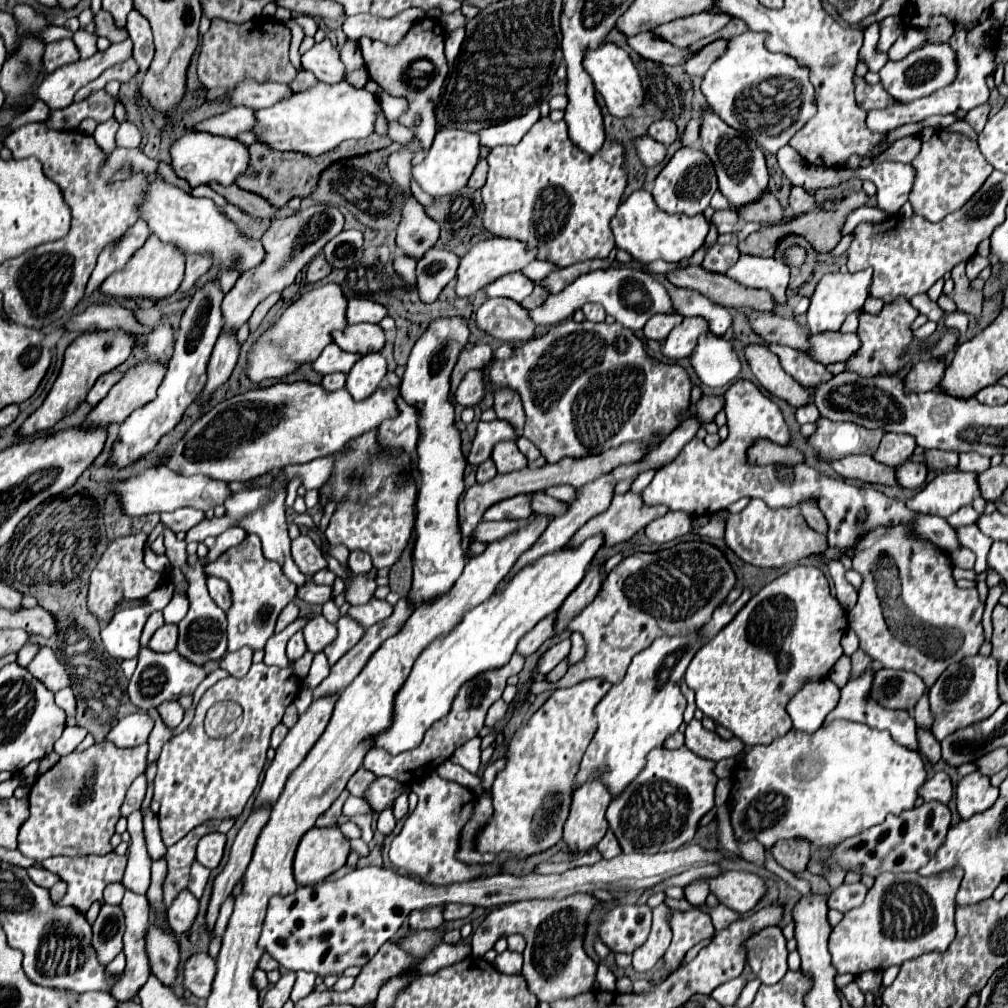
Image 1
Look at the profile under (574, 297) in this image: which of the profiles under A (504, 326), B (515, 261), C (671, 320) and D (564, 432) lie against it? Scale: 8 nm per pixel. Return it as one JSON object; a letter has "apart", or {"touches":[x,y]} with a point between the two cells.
{"A":{"touches":[533,319]},"B":"apart","C":{"touches":[656,313]},"D":{"touches":[625,327]}}

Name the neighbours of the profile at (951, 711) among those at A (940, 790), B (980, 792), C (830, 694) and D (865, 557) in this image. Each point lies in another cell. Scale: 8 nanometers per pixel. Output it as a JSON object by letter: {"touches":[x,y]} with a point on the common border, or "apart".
{"A":"apart","B":"apart","C":"apart","D":{"touches":[950,665]}}

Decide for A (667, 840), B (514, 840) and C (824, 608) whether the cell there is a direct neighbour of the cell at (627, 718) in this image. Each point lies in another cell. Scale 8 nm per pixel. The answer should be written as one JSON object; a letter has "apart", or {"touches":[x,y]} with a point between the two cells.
{"A":{"touches":[639,772]},"B":{"touches":[591,737]},"C":{"touches":[689,662]}}

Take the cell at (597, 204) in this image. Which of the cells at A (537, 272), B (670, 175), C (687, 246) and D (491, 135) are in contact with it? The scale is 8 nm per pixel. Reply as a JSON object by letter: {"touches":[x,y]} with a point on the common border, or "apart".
{"A":{"touches":[550,260]},"B":"apart","C":{"touches":[611,228]},"D":{"touches":[519,140]}}

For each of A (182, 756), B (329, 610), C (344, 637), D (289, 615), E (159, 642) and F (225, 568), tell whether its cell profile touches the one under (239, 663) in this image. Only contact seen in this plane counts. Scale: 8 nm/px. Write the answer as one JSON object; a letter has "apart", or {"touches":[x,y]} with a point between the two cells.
{"A":{"touches":[243,676]},"B":"apart","C":"apart","D":"apart","E":"apart","F":{"touches":[242,647]}}

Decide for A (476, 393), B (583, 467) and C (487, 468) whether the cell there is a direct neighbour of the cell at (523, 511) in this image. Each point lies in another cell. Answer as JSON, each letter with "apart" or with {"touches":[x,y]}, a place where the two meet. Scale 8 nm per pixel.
{"A":"apart","B":{"touches":[504,499]},"C":"apart"}

